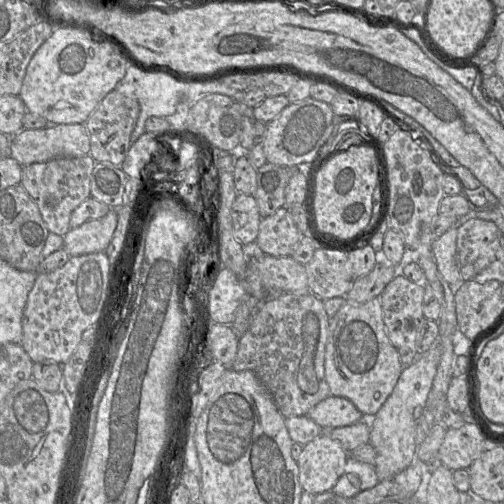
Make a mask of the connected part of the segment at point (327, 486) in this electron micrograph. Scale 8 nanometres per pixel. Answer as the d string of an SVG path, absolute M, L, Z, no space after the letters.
M326 432L304 445L297 459L303 491L317 495L331 491L344 473L348 452Z

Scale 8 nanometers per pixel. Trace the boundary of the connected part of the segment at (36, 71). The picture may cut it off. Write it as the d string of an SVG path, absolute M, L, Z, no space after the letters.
M60 27L54 29L33 55L19 97L28 112L43 117L48 125L85 124L105 96L119 85L127 67L126 61L111 44L98 44L86 32Z

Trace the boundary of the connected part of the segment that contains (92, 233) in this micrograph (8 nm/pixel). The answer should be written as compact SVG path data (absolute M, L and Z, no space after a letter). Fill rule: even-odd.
M110 209L105 216L70 229L63 236L62 248L70 257L104 252L113 237L116 226L117 209Z

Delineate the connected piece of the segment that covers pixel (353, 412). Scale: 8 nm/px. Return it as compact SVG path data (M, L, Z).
M334 395L316 404L307 416L323 429L349 426L364 419L363 414L349 399Z

